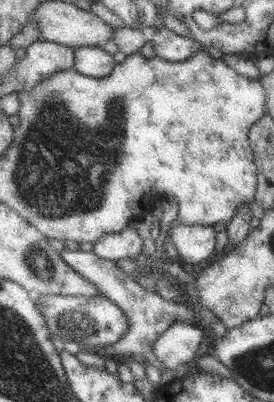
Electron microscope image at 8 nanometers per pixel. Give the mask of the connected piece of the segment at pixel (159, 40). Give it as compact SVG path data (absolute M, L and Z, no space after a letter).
M164 27L148 33L150 45L156 56L171 62L181 62L193 53L200 52L201 46L190 36L181 36Z

